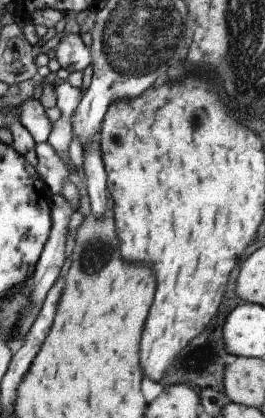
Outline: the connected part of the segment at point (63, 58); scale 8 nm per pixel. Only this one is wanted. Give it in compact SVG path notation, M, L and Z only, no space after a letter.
M60 34L54 42L57 60L60 66L69 73L92 64L92 49L85 45L79 34Z

